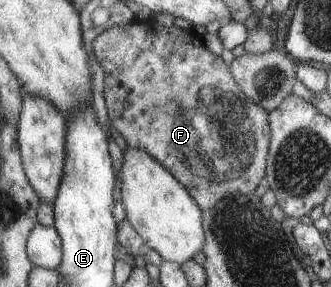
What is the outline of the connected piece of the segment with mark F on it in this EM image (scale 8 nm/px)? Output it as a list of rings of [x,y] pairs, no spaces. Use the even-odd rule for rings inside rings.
[[[134,19],[126,25],[115,25],[110,29],[103,31],[95,41],[95,53],[98,61],[105,69],[105,96],[109,107],[110,121],[117,131],[126,139],[128,147],[146,150],[154,159],[164,164],[183,184],[188,188],[190,195],[200,204],[203,211],[216,207],[224,198],[234,194],[250,195],[258,189],[267,174],[267,155],[271,146],[272,130],[269,112],[260,104],[255,104],[244,93],[243,87],[236,81],[231,70],[231,64],[228,65],[220,55],[216,55],[205,42],[202,36],[199,36],[192,30],[180,29],[176,25],[164,27],[155,19]]]

